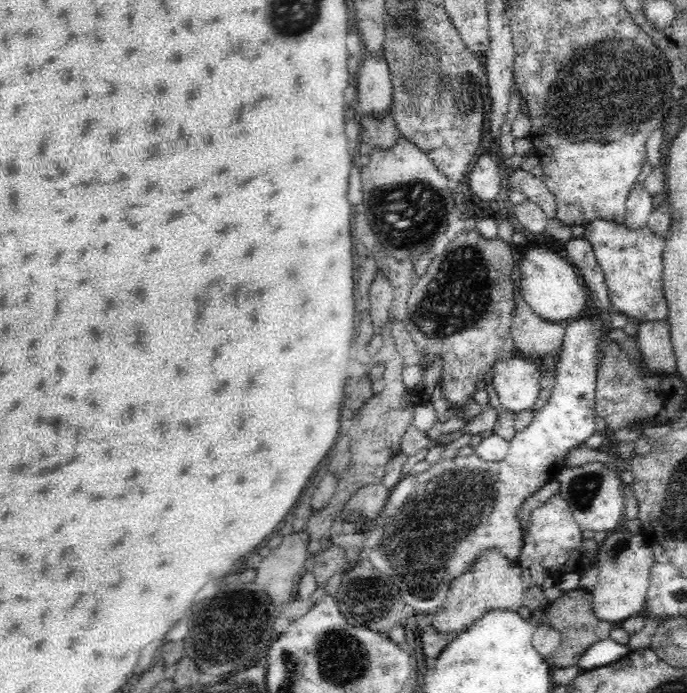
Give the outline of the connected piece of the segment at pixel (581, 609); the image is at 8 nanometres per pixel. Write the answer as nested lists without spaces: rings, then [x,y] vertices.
[[[570,590],[564,592],[562,596],[558,596],[556,600],[552,600],[546,608],[544,608],[544,616],[542,616],[542,624],[556,628],[562,636],[560,646],[554,652],[554,660],[550,660],[550,664],[558,670],[558,668],[568,668],[568,666],[576,666],[580,654],[590,648],[594,642],[604,640],[610,636],[612,624],[602,622],[592,608],[592,594],[588,590]]]

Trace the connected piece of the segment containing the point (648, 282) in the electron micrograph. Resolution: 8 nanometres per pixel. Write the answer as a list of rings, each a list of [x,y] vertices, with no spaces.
[[[594,220],[584,228],[584,238],[592,244],[596,260],[604,272],[612,308],[642,324],[668,320],[670,310],[664,294],[664,236],[654,232],[648,224],[642,228],[628,228],[626,224],[610,220]]]

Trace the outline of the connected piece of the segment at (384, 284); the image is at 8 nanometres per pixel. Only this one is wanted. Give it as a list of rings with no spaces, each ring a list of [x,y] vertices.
[[[378,270],[374,276],[374,284],[370,288],[370,316],[374,326],[384,328],[386,322],[392,322],[392,304],[394,304],[394,290],[390,286],[388,276]]]

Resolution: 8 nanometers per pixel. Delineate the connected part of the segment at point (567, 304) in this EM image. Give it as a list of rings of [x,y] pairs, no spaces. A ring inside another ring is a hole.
[[[522,248],[520,274],[520,294],[532,312],[550,320],[564,320],[570,316],[580,316],[582,310],[588,308],[590,292],[586,288],[586,282],[582,280],[578,268],[560,258],[556,252],[548,248]]]

